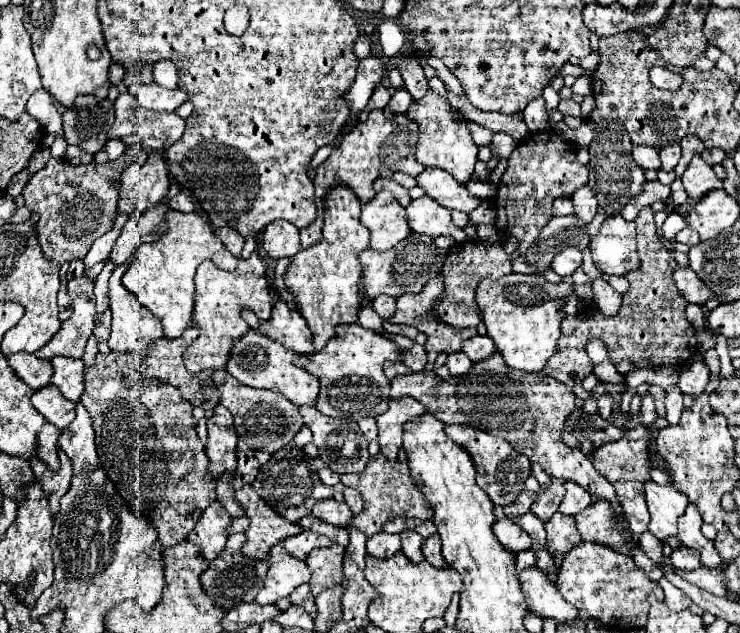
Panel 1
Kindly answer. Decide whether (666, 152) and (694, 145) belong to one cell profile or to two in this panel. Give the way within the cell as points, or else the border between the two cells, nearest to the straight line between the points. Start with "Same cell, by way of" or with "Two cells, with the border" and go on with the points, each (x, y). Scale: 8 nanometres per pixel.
Two cells, with the border (674, 171), (676, 165), (678, 165), (678, 163), (680, 162), (681, 157), (681, 147), (678, 141)

